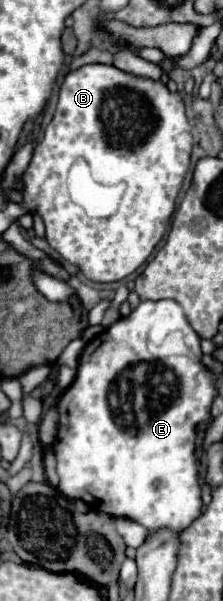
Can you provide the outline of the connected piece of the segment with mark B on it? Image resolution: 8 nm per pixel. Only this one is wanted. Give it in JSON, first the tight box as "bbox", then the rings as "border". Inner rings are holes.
{"bbox":[22,64,192,282],"border":[[[88,64],[88,66],[78,68],[78,70],[68,72],[64,76],[64,82],[62,82],[60,92],[58,92],[58,106],[56,106],[54,118],[46,126],[44,140],[36,146],[36,150],[32,154],[32,162],[22,176],[22,182],[24,182],[24,202],[22,204],[30,212],[36,210],[42,216],[42,220],[46,224],[48,244],[64,260],[68,260],[70,264],[76,264],[88,280],[92,280],[92,282],[118,282],[118,280],[130,276],[132,272],[136,272],[150,258],[156,244],[162,240],[162,236],[168,228],[170,216],[174,212],[178,192],[182,190],[186,168],[190,166],[190,154],[192,154],[192,132],[190,132],[188,118],[186,118],[182,94],[172,94],[162,82],[154,82],[148,78],[126,74],[114,66]]]}

